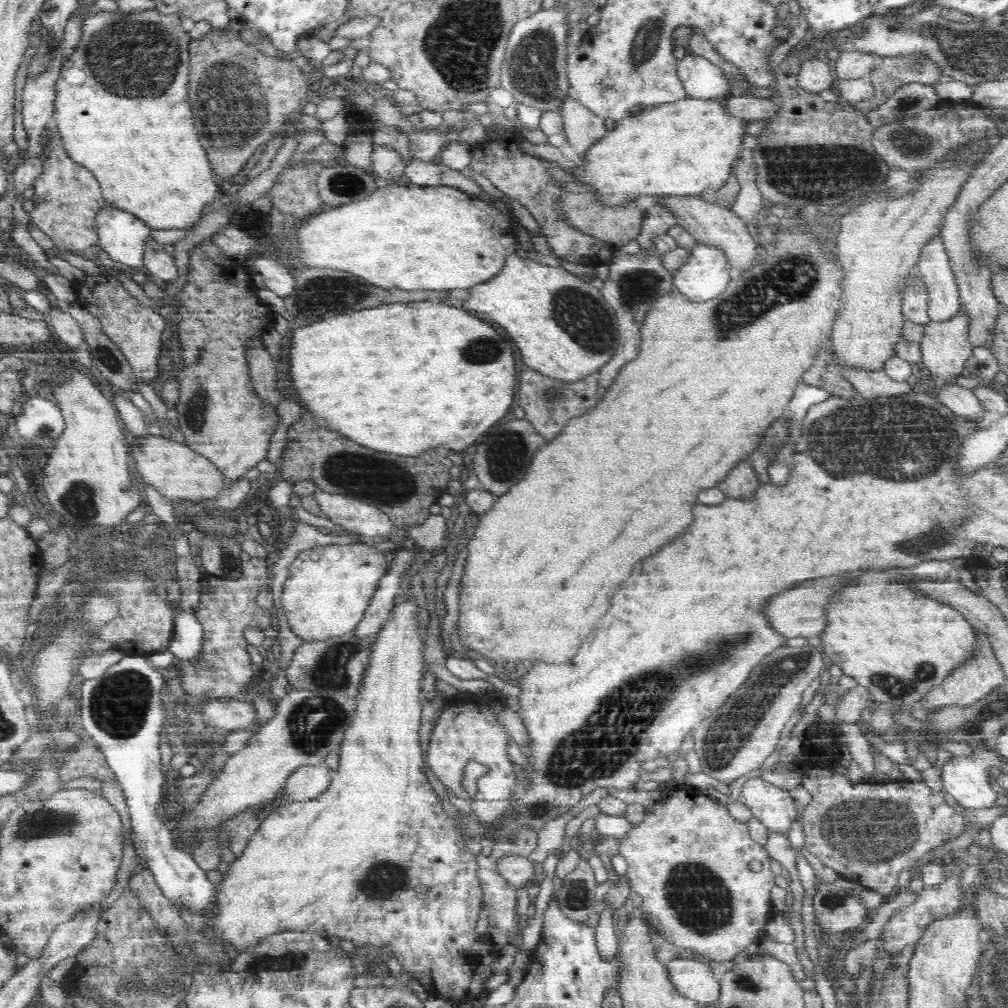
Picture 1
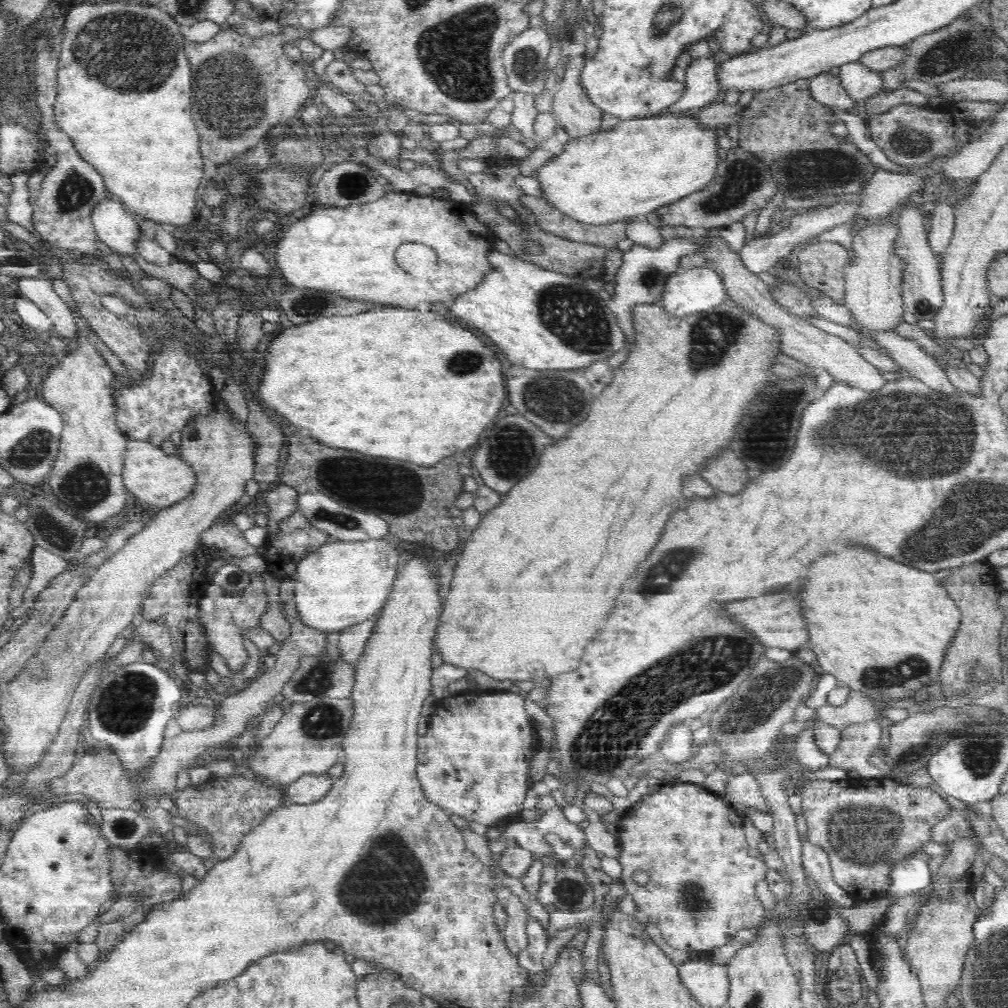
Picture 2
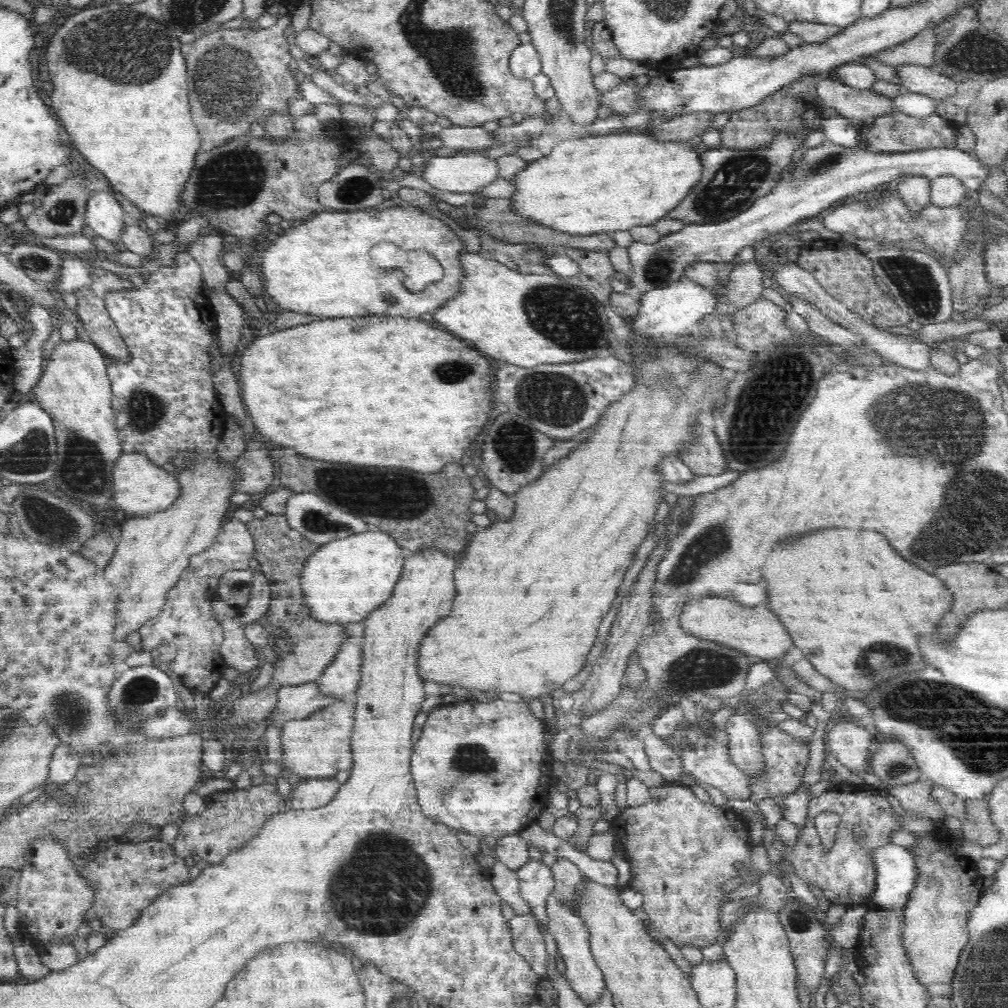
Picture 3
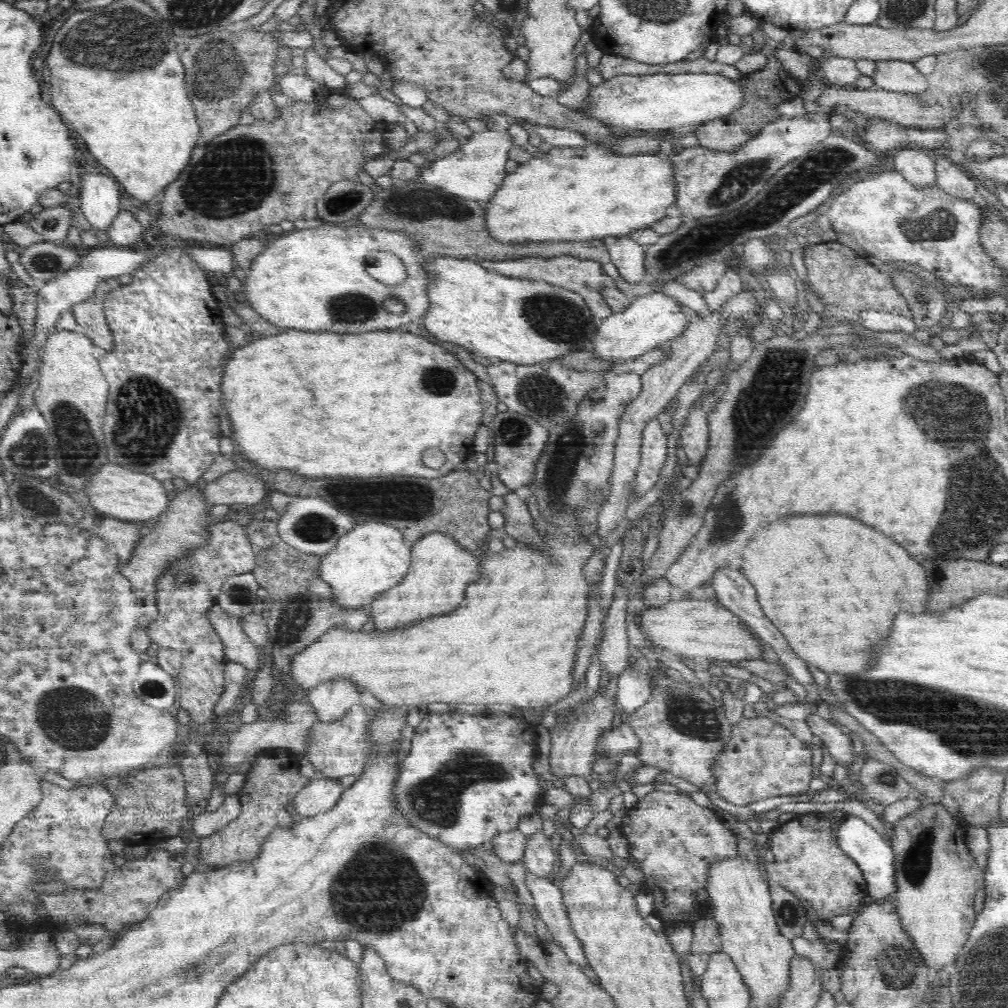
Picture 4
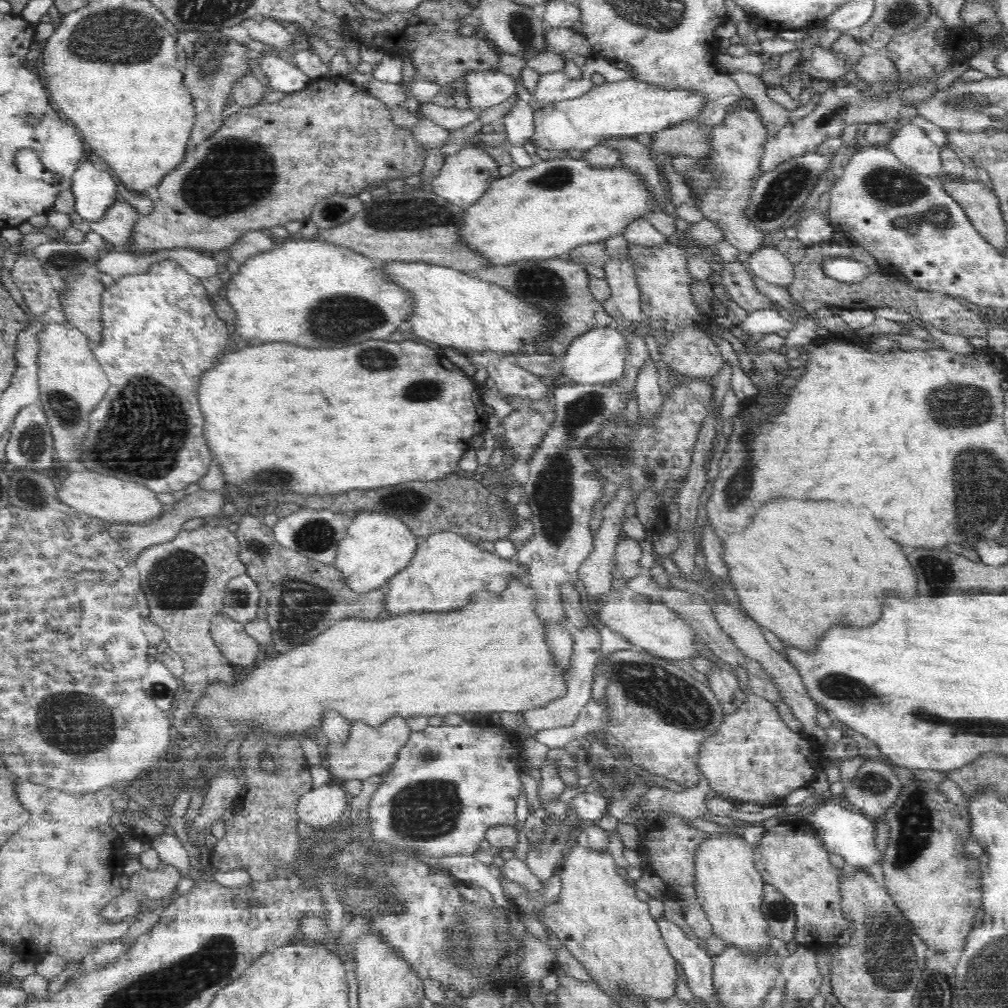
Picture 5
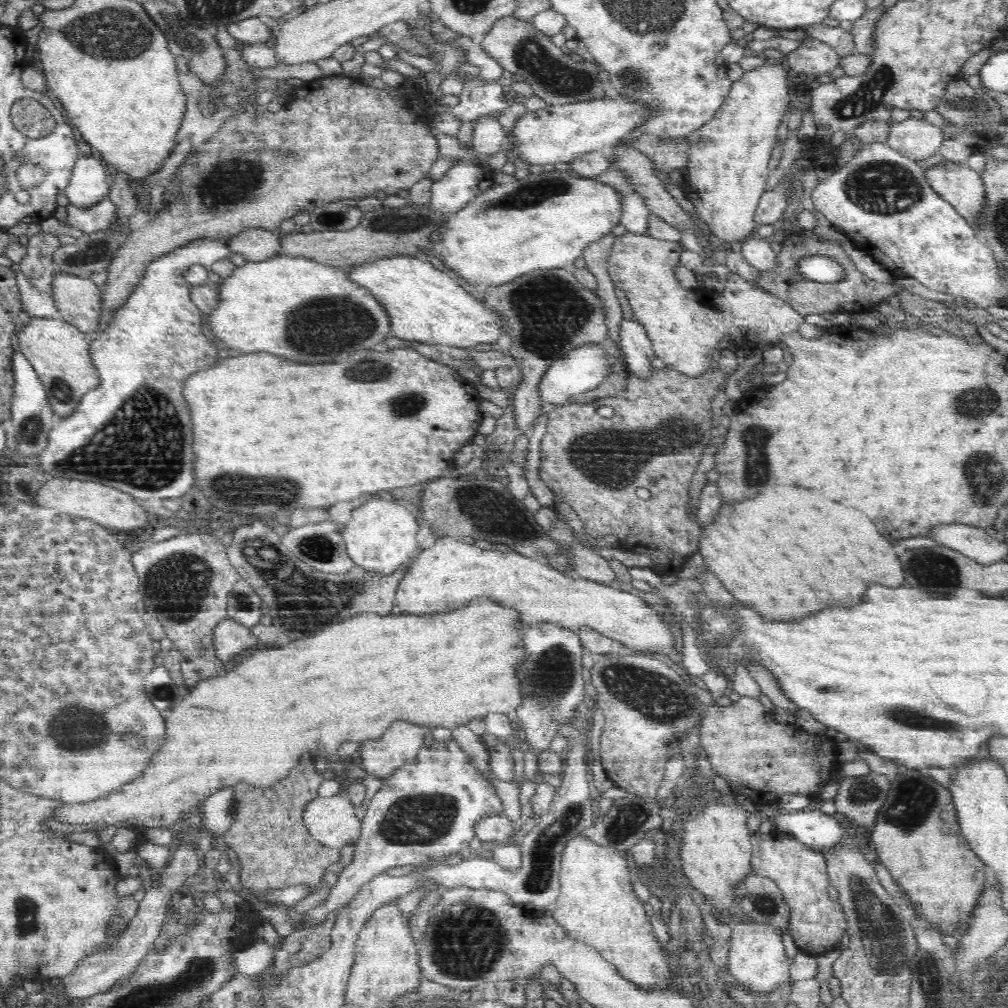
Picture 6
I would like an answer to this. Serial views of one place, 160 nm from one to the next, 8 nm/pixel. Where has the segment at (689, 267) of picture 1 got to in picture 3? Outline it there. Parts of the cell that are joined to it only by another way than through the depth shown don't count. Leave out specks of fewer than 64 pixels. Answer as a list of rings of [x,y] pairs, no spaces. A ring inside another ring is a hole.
[[[684,277],[672,285],[642,294],[640,302],[640,316],[632,324],[627,323],[627,327],[633,334],[654,334],[656,338],[662,338],[666,334],[686,334],[687,329],[694,328],[715,312],[718,298],[714,298],[706,287]]]

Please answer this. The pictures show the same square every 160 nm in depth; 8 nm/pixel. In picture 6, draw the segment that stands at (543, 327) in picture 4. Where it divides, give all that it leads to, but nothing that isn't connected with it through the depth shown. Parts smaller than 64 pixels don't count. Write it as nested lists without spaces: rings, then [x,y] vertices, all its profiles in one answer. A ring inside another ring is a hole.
[[[408,256],[384,257],[378,260],[353,265],[347,268],[350,279],[354,283],[364,286],[368,293],[375,296],[376,303],[388,311],[391,320],[390,335],[404,340],[415,340],[419,343],[430,342],[433,346],[459,347],[460,349],[474,348],[474,344],[492,344],[498,340],[502,330],[502,320],[498,314],[494,316],[492,310],[478,304],[468,292],[454,278],[440,272],[429,261],[422,258]]]

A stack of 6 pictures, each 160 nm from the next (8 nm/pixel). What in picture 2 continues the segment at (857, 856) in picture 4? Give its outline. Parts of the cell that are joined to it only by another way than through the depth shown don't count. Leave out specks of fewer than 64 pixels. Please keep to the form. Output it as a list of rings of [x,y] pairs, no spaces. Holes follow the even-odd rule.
[[[912,857],[912,858],[903,858],[902,861],[898,862],[894,866],[894,869],[891,870],[891,882],[888,890],[886,890],[883,896],[886,895],[886,892],[890,892],[890,895],[893,900],[893,904],[895,904],[895,900],[898,897],[908,896],[913,893],[917,893],[923,888],[926,888],[931,882],[932,875],[930,875],[930,869],[928,869],[928,863],[920,858]]]

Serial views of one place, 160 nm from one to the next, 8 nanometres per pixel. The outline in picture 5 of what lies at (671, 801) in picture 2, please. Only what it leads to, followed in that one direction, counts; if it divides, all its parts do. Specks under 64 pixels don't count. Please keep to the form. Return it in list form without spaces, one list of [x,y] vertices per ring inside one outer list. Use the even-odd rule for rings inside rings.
[[[672,816],[664,824],[656,826],[648,836],[642,838],[642,846],[652,858],[654,864],[654,874],[660,877],[664,883],[672,886],[691,886],[695,881],[695,856],[698,854],[700,846],[712,838],[712,834],[700,832],[696,828],[690,828],[684,824],[684,818]]]

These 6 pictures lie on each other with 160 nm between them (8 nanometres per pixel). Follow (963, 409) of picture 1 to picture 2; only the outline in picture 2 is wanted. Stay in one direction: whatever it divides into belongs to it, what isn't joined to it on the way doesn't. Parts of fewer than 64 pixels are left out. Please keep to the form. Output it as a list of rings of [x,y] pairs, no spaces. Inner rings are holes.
[[[895,330],[876,333],[872,340],[880,348],[884,348],[886,355],[898,363],[908,375],[920,379],[926,386],[946,395],[960,392],[933,355],[925,352],[920,343],[900,336]]]

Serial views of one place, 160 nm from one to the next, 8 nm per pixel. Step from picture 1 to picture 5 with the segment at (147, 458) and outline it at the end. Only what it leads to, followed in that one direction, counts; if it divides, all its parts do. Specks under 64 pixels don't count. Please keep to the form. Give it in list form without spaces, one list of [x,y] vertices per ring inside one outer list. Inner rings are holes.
[[[70,472],[60,484],[58,484],[58,494],[56,498],[60,502],[64,502],[70,508],[76,508],[88,516],[94,518],[102,518],[108,522],[118,523],[142,523],[151,521],[152,519],[160,517],[165,511],[166,507],[160,503],[156,497],[156,493],[147,489],[143,483],[128,482],[120,478],[112,478],[112,476],[102,476],[102,474],[92,474],[92,472]]]

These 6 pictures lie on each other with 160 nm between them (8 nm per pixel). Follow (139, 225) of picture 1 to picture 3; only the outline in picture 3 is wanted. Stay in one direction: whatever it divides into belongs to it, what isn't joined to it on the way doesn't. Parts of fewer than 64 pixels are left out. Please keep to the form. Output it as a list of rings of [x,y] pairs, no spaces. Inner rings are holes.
[[[100,190],[88,199],[85,219],[98,236],[118,242],[126,226],[122,219],[124,211],[124,207],[110,192]]]

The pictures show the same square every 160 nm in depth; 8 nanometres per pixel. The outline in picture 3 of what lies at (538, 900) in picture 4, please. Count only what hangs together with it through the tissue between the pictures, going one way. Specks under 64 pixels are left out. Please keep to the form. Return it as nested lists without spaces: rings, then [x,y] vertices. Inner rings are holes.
[[[552,891],[546,898],[546,919],[547,929],[554,936],[557,944],[557,952],[561,954],[566,966],[564,977],[570,986],[578,993],[578,997],[586,1006],[596,1004],[601,994],[606,990],[603,972],[596,964],[595,958],[591,953],[588,927],[574,912],[573,908],[568,908],[561,904],[561,900],[556,892]]]

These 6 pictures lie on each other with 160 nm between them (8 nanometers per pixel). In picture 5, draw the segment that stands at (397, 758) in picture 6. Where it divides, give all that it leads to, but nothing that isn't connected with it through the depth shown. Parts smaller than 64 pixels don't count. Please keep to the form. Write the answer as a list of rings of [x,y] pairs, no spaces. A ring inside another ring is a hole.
[[[392,716],[380,726],[368,726],[366,722],[352,722],[348,738],[344,742],[331,742],[326,747],[330,776],[343,782],[350,779],[364,781],[372,776],[386,774],[396,763],[400,748],[408,742],[413,730],[406,725],[406,719]]]

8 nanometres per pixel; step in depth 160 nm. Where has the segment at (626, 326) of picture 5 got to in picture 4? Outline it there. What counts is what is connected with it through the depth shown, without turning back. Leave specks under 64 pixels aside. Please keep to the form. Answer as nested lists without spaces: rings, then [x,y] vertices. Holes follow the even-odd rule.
[[[629,235],[610,236],[603,239],[612,264],[622,280],[641,284],[647,279],[644,268],[645,247],[634,242]]]

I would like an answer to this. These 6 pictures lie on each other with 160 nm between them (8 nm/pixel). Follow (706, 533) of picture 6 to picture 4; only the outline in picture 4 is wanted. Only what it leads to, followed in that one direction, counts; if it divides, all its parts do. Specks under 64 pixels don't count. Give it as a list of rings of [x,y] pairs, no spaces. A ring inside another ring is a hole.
[[[840,514],[782,518],[776,522],[776,526],[762,530],[762,534],[758,534],[746,548],[748,552],[744,552],[744,574],[754,584],[756,594],[760,592],[757,601],[766,618],[780,629],[800,658],[828,675],[851,675],[862,672],[870,664],[870,648],[890,632],[892,620],[898,612],[918,614],[926,610],[930,594],[924,568],[904,548],[898,550],[896,546],[898,544],[884,538],[884,534],[872,532],[870,526],[854,522],[852,518]]]

